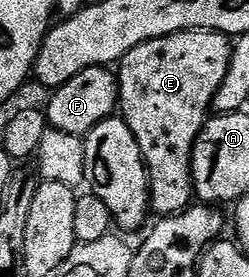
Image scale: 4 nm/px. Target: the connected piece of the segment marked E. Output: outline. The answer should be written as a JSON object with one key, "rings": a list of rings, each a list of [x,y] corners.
{"rings":[[[186,31],[139,43],[139,47],[127,51],[116,66],[119,115],[127,127],[131,127],[131,135],[135,135],[141,148],[149,172],[149,204],[158,218],[173,217],[194,204],[193,145],[211,116],[213,100],[219,87],[223,87],[223,79],[227,79],[232,58],[233,45],[226,34]]]}

